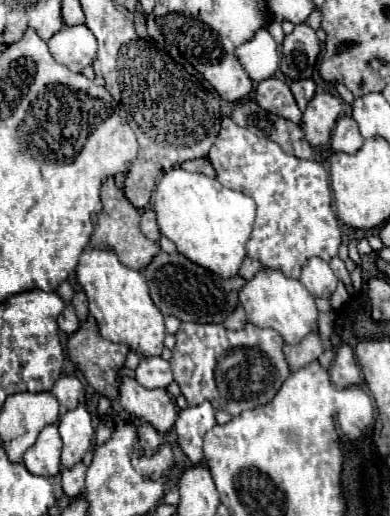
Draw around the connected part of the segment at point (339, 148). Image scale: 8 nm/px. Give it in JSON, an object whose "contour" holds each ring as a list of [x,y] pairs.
{"contour":[[[351,116],[337,118],[337,124],[331,132],[331,148],[335,152],[355,154],[363,146],[363,136],[359,134],[359,126]]]}

